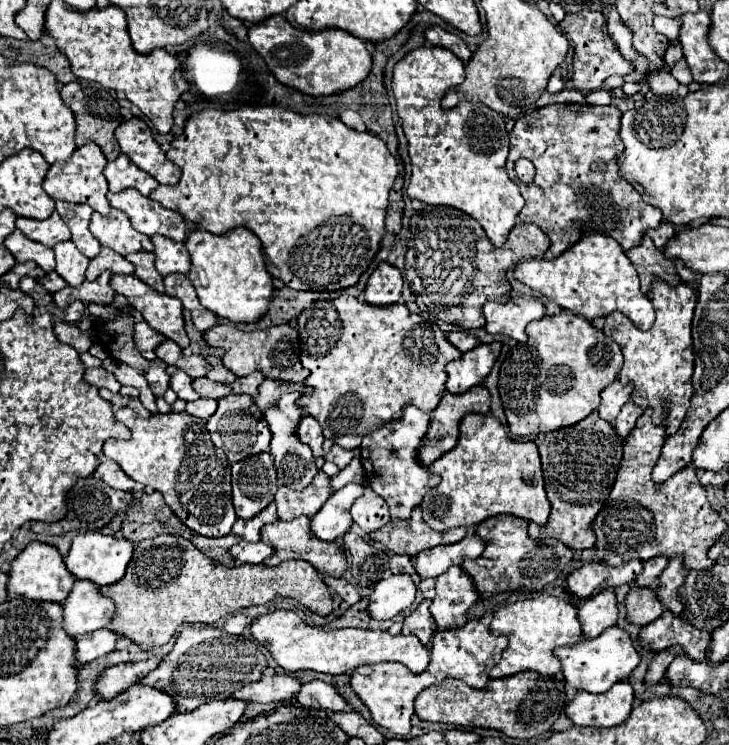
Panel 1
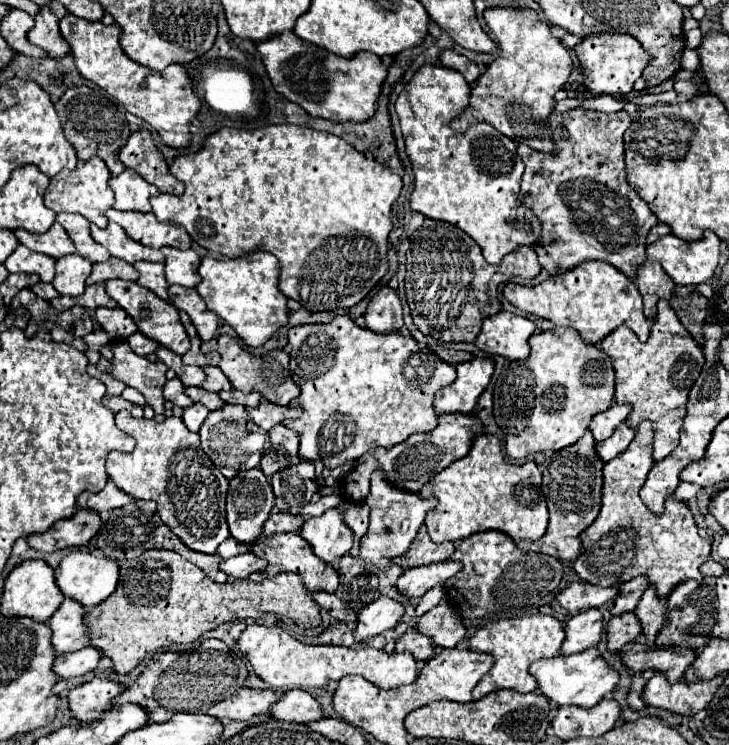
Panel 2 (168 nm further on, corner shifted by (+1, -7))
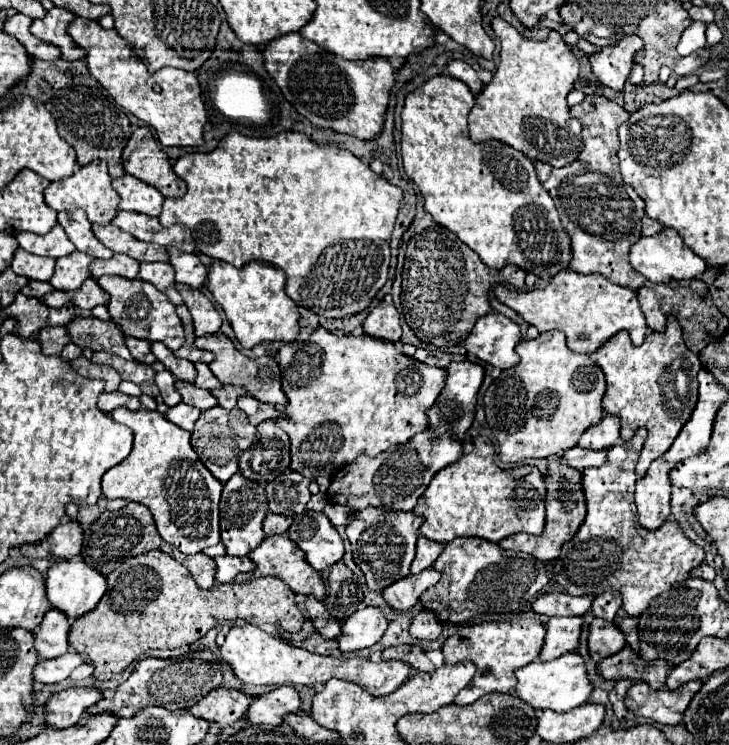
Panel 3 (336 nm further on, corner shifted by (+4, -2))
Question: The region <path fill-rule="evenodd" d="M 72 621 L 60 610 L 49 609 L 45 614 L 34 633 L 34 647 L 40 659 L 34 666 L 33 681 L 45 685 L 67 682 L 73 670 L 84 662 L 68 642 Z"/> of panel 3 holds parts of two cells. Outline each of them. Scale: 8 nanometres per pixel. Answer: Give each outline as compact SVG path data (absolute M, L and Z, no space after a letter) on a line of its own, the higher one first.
M49 609L34 633L34 647L42 660L60 658L72 651L68 642L72 619L65 617L60 610Z
M69 651L67 654L51 660L39 659L33 670L33 681L50 685L69 679L69 675L84 662L84 657L79 653Z

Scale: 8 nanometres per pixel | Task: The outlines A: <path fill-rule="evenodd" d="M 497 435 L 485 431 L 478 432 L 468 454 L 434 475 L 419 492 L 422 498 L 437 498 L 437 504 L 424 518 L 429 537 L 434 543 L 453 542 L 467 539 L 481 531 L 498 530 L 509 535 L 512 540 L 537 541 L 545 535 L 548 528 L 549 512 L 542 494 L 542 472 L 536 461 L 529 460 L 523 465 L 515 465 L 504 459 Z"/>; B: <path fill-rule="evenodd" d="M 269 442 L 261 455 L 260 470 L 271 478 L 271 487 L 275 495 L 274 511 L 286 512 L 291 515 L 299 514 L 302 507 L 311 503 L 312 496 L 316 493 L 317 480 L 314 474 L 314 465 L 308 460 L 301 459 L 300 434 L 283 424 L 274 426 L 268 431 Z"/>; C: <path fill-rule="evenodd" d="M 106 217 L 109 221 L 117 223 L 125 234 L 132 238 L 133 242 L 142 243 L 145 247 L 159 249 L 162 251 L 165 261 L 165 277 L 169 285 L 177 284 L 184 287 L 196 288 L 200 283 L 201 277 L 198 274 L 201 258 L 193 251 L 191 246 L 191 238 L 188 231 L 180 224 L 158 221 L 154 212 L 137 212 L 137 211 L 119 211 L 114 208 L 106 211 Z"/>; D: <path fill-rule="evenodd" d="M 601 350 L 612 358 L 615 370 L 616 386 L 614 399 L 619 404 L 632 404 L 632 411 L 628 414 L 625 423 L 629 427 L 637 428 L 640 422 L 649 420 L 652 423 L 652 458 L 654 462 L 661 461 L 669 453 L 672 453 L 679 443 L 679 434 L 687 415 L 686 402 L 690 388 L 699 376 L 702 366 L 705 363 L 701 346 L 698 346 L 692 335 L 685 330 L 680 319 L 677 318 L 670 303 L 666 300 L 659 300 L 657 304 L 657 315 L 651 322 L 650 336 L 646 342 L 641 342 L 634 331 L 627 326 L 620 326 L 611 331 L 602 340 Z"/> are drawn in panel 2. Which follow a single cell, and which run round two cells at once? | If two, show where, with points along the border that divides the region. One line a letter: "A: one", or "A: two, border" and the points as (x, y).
A: one
B: two, border (301, 460), (278, 470), (271, 477)
C: two, border (189, 248), (180, 249), (165, 245), (159, 249)
D: one

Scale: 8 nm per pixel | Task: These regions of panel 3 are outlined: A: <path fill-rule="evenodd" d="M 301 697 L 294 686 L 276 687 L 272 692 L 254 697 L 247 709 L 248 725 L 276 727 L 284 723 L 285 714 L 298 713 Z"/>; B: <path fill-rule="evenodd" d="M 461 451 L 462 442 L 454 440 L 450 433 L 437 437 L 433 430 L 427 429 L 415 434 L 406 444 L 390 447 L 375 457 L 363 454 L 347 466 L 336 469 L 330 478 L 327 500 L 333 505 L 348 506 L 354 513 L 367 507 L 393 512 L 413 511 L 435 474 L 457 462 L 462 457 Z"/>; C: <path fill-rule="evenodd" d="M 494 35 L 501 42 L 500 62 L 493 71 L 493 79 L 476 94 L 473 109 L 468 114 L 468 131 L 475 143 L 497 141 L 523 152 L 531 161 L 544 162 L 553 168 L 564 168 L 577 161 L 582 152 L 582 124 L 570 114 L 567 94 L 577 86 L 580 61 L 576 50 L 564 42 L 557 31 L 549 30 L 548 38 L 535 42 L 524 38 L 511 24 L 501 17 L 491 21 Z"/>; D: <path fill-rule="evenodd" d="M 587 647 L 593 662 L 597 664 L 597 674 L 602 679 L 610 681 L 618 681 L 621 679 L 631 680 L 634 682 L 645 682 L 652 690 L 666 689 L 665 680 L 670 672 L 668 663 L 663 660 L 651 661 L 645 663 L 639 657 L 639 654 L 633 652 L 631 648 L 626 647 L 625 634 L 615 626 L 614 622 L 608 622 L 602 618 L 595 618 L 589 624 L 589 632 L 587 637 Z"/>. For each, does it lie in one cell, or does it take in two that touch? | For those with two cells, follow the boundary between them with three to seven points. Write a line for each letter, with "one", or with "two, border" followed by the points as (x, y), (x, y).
A: one
B: one
C: one
D: two, border (625, 647), (605, 657), (597, 664)

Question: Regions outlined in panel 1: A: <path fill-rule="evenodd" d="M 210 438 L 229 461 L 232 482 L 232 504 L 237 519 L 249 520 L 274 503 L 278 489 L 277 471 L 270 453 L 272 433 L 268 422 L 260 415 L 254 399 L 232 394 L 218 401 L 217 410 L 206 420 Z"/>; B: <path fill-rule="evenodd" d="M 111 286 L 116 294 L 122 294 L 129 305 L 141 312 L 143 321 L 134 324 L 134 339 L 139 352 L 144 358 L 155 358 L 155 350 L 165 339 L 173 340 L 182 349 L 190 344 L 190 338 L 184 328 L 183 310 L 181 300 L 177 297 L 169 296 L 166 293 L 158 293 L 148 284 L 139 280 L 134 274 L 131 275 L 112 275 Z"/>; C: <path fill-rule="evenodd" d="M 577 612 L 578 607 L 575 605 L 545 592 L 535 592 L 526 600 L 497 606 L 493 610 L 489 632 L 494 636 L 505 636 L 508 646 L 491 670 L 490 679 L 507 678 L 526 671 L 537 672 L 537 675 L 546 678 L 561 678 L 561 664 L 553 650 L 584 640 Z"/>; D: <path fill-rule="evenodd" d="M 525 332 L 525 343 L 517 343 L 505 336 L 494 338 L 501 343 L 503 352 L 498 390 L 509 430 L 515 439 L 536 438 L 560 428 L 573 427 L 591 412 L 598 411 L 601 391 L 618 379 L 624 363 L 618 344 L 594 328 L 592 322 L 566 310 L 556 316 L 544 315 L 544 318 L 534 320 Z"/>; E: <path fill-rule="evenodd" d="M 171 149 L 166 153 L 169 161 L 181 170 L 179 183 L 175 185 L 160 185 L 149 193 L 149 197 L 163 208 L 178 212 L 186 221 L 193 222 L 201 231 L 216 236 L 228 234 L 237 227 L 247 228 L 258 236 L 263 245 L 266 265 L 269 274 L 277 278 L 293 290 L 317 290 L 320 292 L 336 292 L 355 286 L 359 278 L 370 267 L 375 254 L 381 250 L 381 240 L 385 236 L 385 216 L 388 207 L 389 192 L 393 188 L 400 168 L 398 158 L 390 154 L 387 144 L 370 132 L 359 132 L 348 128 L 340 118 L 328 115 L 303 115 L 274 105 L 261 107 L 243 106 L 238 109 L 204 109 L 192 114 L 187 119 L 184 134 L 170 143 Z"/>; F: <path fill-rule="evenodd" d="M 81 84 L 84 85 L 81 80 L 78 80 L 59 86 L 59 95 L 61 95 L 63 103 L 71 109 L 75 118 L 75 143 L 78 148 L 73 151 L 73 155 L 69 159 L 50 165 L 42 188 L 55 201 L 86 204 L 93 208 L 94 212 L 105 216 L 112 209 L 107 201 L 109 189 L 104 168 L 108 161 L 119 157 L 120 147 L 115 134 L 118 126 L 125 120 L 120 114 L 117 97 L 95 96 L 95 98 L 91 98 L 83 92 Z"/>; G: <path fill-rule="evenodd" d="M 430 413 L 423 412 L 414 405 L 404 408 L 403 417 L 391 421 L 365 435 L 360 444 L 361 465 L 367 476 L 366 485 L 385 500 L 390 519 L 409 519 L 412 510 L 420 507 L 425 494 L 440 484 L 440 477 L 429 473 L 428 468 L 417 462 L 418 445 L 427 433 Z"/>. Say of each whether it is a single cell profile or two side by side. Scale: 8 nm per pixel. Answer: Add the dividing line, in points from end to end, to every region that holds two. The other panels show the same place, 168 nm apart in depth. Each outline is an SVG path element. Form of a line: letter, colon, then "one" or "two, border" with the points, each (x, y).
A: two, border (269, 451), (253, 454), (231, 464)
B: two, border (143, 321), (154, 329), (165, 338)
C: one
D: one
E: one
F: two, border (78, 147), (90, 140), (108, 160)
G: one

